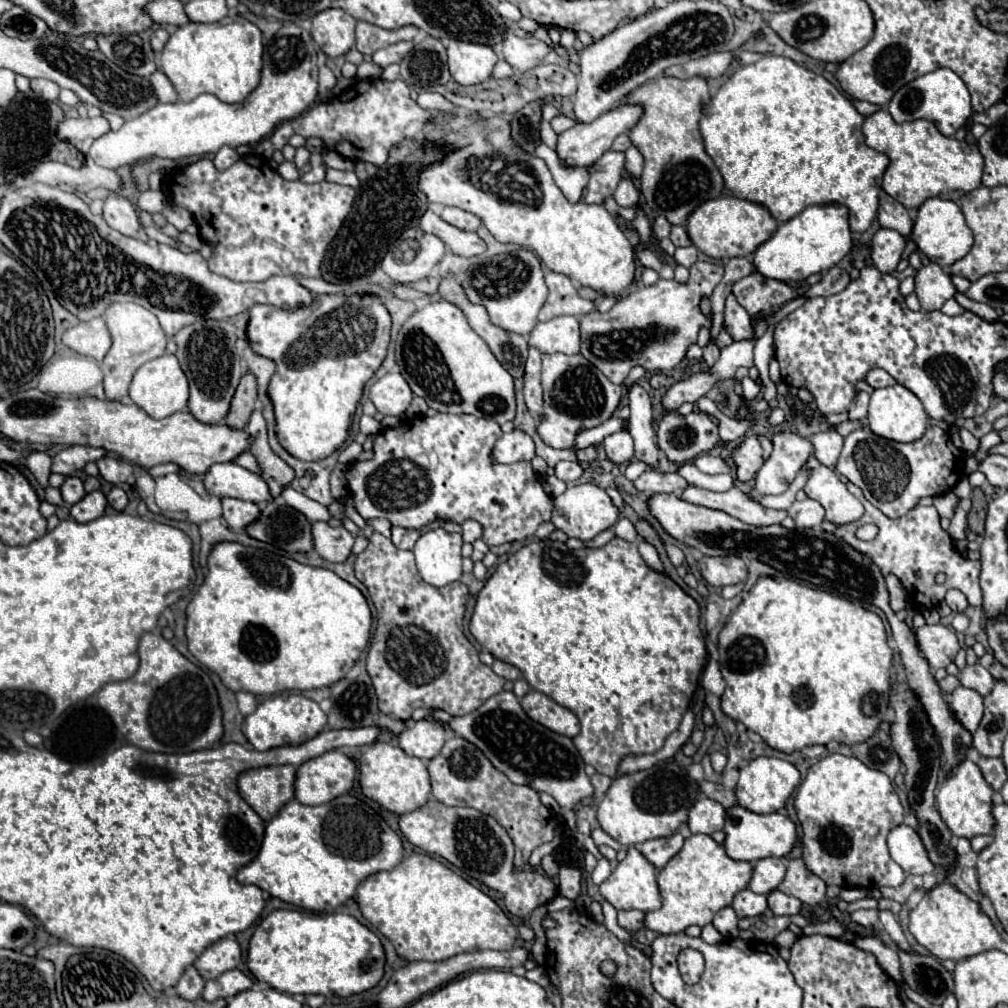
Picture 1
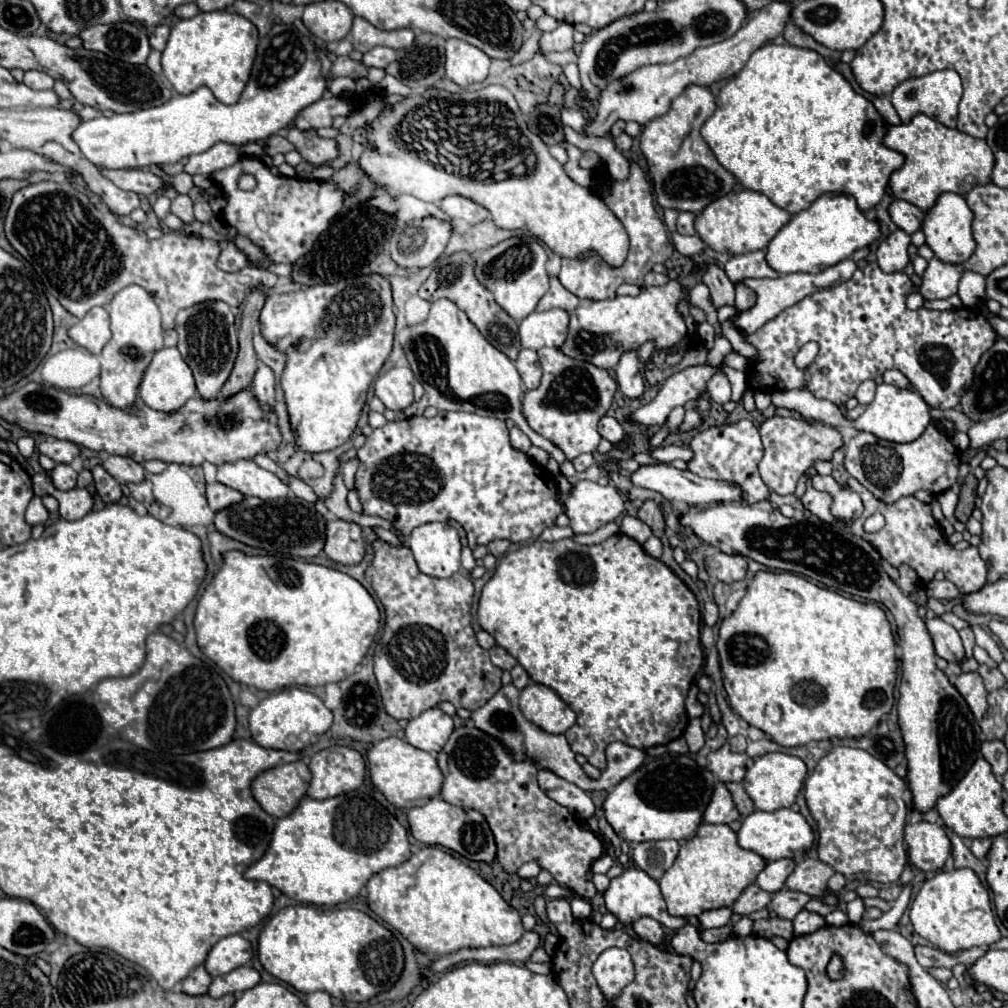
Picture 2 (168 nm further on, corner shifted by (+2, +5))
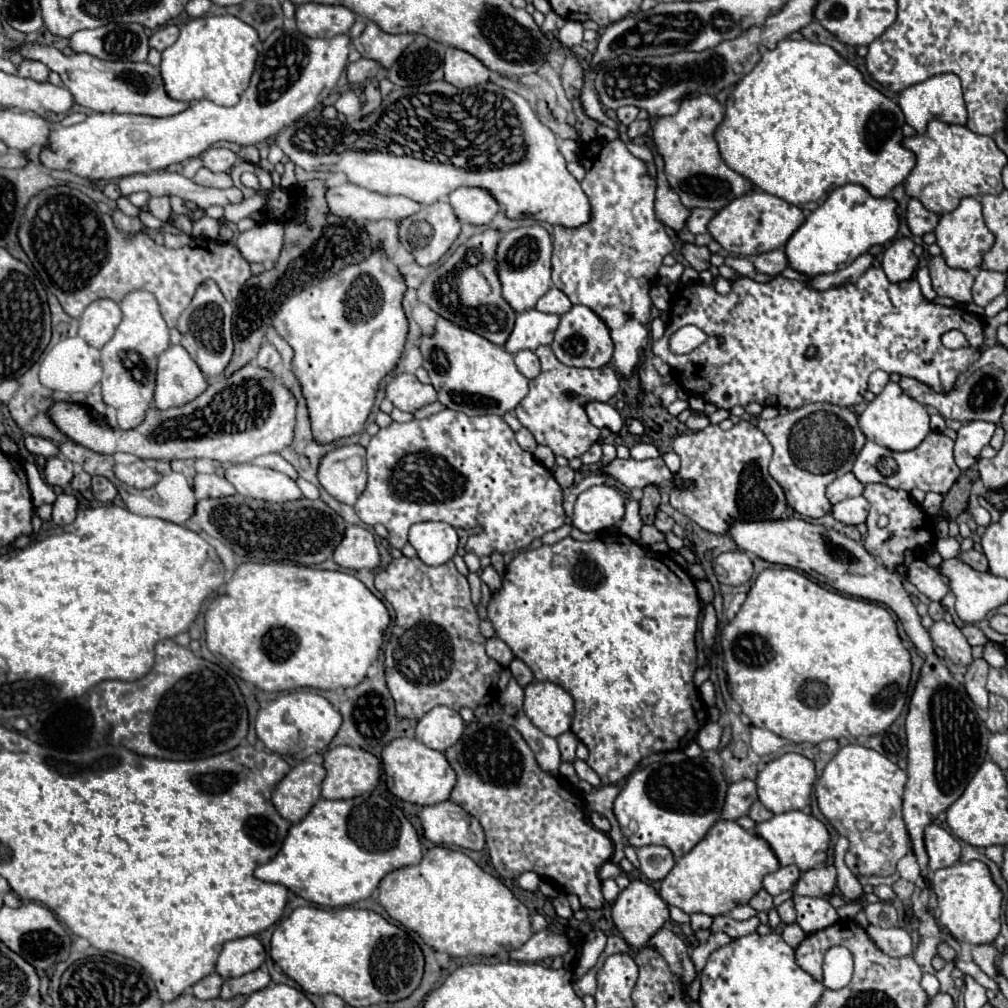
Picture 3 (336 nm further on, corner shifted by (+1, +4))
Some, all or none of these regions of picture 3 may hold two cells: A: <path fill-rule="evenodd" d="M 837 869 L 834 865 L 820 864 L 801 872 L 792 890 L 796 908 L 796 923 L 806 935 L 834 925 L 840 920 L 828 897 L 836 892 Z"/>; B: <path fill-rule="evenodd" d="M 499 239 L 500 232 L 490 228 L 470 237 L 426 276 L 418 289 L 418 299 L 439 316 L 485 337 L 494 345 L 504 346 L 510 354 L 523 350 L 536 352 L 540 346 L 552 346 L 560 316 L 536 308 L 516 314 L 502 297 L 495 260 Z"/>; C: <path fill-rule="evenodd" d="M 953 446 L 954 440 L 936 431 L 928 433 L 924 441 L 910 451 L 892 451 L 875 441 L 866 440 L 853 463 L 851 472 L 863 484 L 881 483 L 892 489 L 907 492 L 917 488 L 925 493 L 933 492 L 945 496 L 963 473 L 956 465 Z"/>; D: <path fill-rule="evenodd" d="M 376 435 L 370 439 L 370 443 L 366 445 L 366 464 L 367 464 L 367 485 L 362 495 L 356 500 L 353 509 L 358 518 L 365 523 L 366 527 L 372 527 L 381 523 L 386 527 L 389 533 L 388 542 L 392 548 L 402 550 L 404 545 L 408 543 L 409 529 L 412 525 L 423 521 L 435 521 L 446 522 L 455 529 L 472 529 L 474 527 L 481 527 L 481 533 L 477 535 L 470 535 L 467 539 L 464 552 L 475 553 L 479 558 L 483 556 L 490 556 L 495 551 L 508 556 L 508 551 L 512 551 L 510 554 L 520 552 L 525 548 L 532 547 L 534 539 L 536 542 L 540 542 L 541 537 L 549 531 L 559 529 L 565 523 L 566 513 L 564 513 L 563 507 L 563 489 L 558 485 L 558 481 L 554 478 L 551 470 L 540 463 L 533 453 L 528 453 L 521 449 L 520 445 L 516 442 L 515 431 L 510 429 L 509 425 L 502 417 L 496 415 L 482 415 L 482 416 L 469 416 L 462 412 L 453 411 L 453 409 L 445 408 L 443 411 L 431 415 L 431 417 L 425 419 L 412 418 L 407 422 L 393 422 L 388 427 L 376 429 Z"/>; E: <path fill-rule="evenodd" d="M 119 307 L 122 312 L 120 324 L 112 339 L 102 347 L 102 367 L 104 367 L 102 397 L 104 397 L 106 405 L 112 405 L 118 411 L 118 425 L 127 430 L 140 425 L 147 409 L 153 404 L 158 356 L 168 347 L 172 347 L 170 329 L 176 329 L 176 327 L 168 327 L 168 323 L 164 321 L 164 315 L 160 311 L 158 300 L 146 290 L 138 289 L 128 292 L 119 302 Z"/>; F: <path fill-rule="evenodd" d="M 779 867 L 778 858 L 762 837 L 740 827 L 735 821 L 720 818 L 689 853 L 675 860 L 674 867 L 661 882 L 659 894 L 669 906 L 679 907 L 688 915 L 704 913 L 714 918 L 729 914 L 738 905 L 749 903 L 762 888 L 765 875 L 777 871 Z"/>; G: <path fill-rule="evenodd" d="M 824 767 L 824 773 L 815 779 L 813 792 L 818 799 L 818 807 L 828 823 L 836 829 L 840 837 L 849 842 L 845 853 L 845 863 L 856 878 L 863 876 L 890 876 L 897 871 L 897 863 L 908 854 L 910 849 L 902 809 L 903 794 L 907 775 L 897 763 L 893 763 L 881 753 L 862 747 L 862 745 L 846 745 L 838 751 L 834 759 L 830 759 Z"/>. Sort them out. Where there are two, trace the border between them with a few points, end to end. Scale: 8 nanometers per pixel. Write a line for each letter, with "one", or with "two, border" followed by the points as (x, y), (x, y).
A: two, border (792, 896), (824, 896), (827, 898)
B: two, border (517, 314), (512, 330), (504, 345)
C: one
D: one
E: one
F: one
G: one

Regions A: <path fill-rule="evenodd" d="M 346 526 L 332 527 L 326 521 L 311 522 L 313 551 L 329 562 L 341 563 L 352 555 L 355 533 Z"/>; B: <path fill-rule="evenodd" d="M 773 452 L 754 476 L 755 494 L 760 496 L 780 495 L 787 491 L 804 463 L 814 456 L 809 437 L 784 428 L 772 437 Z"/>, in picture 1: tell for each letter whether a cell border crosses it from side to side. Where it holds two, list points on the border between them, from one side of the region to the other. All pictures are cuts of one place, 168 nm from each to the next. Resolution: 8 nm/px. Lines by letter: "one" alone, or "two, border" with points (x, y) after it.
A: one
B: one

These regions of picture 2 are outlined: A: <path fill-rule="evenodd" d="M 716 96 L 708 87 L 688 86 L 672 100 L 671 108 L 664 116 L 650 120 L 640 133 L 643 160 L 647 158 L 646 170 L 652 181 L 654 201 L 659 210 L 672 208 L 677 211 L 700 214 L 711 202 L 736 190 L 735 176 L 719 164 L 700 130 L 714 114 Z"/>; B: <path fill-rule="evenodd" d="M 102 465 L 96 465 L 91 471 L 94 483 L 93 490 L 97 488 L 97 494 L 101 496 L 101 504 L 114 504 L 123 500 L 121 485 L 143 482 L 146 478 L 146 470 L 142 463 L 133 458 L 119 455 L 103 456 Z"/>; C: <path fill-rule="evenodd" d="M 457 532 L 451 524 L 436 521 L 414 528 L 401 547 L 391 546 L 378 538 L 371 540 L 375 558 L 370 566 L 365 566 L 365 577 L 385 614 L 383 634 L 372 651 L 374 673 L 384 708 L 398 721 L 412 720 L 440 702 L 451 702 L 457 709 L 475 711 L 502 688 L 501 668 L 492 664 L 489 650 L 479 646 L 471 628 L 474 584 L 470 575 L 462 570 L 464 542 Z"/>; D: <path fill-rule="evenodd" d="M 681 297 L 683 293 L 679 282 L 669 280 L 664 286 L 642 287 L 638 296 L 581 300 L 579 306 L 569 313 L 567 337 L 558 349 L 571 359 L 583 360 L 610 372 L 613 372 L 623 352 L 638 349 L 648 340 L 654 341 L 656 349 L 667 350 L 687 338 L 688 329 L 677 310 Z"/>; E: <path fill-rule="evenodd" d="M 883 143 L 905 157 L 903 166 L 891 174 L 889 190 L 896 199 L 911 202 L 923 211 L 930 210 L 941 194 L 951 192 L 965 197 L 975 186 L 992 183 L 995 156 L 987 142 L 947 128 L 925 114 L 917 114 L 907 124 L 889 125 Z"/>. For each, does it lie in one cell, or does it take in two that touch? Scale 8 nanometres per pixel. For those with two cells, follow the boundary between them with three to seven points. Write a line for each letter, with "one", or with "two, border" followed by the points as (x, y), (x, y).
A: one
B: two, border (102, 465), (111, 475), (120, 485)
C: two, border (404, 543), (416, 565), (424, 573), (446, 577), (461, 570)
D: one
E: one

